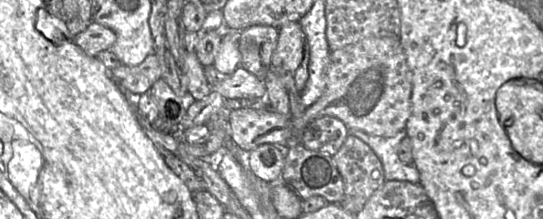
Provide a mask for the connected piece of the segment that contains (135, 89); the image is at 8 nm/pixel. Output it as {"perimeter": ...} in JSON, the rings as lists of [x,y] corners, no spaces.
{"perimeter":[[[156,54],[147,56],[137,66],[120,65],[108,72],[122,90],[135,96],[149,92],[153,84],[161,78]]]}

